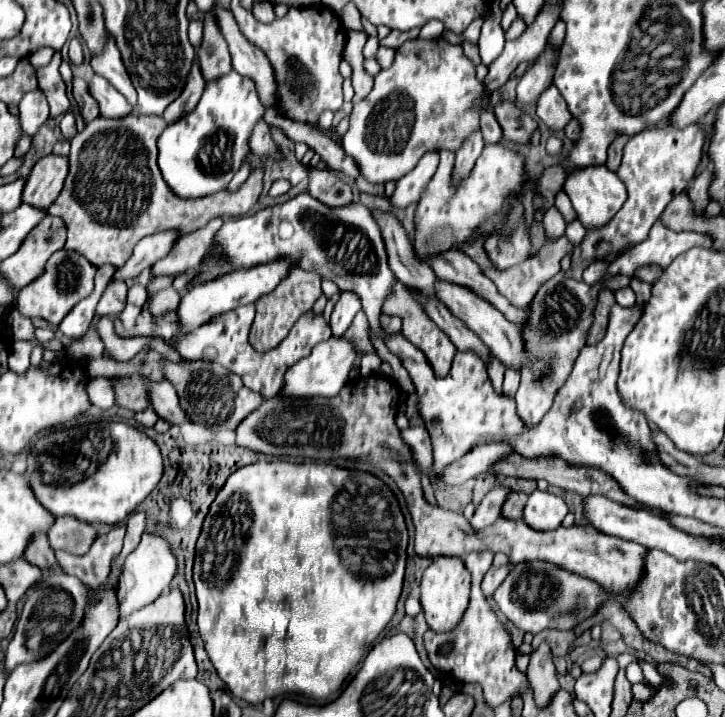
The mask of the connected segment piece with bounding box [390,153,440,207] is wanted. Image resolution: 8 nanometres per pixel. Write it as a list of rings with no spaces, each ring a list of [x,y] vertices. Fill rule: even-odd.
[[[426,153],[418,161],[418,165],[396,183],[396,191],[390,197],[392,205],[408,207],[410,203],[418,201],[420,193],[424,193],[424,185],[428,185],[428,181],[432,181],[432,173],[436,173],[438,163],[440,163],[438,153]]]

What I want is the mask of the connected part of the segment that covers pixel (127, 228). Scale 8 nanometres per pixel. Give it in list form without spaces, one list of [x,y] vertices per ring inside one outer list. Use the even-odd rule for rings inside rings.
[[[132,113],[122,119],[98,119],[96,117],[90,123],[86,123],[86,127],[72,139],[72,147],[68,155],[70,173],[66,177],[62,193],[48,207],[50,215],[58,215],[66,221],[66,227],[68,227],[66,249],[74,249],[82,253],[96,267],[106,265],[106,263],[114,267],[122,267],[132,255],[134,245],[150,233],[156,233],[162,229],[178,229],[180,235],[184,235],[184,233],[204,227],[214,217],[246,215],[256,205],[258,195],[262,193],[264,165],[260,169],[254,169],[238,191],[224,189],[216,195],[198,197],[198,199],[176,197],[176,193],[172,193],[168,185],[164,185],[164,177],[160,175],[160,167],[156,163],[158,159],[156,139],[166,129],[166,125],[168,123],[164,121],[164,117],[152,117],[152,115],[148,117],[140,113]]]

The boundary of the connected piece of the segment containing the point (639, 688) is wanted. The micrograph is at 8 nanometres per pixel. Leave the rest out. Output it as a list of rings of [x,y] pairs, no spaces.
[[[636,683],[632,685],[632,695],[638,701],[648,701],[652,697],[652,689],[656,689],[652,683]]]

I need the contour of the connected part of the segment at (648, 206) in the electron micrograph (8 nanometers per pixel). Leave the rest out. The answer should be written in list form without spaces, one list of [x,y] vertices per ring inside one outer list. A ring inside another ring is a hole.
[[[696,125],[686,129],[644,129],[636,133],[626,143],[624,157],[618,167],[618,177],[628,189],[628,199],[604,229],[586,229],[586,235],[578,245],[582,259],[604,259],[624,249],[624,245],[636,245],[644,241],[664,207],[686,189],[686,183],[694,175],[702,157],[702,145],[704,133]]]

